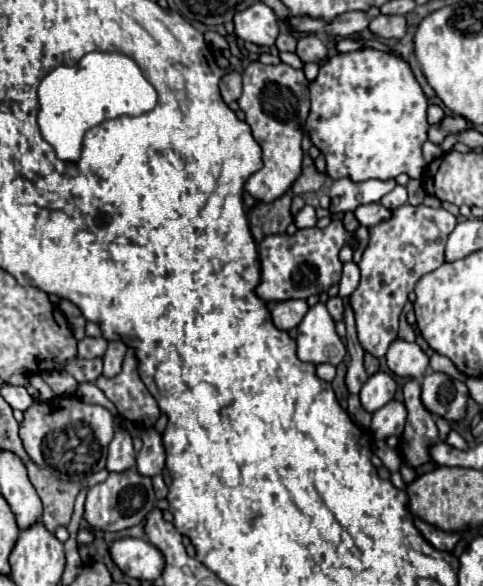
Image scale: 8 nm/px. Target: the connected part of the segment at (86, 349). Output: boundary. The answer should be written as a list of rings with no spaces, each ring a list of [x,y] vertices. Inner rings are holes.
[[[84,338],[78,342],[78,356],[80,358],[102,358],[106,352],[108,342],[104,338]]]

